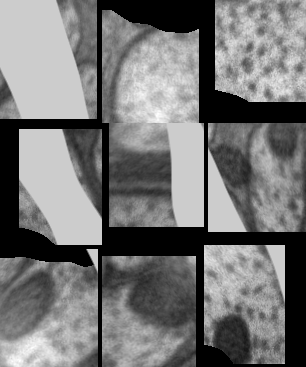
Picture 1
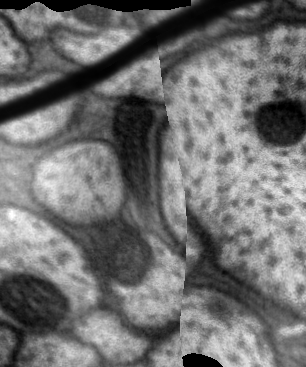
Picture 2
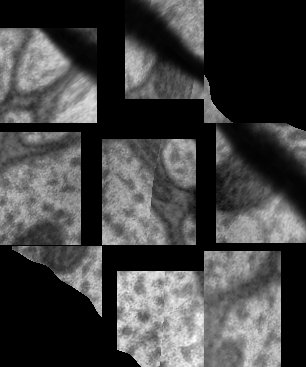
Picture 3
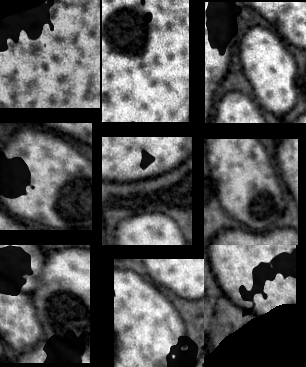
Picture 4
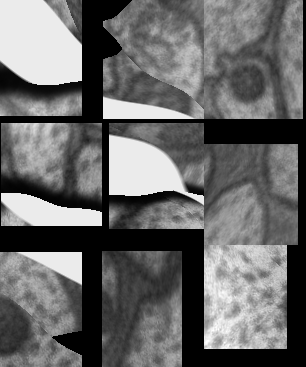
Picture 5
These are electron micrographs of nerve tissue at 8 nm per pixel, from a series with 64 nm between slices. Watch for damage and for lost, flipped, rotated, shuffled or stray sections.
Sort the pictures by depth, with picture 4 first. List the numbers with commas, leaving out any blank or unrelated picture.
4, 1, 2, 3, 5

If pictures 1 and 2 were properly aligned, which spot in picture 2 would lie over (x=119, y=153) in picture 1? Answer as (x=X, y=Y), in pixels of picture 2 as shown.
(x=129, y=205)

